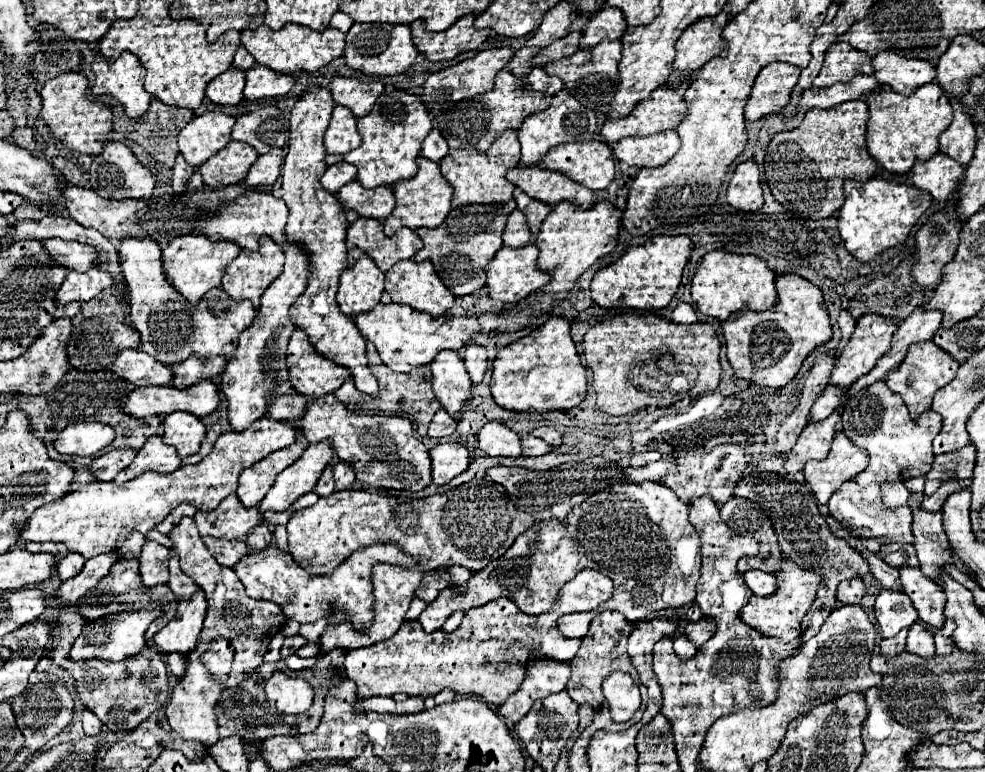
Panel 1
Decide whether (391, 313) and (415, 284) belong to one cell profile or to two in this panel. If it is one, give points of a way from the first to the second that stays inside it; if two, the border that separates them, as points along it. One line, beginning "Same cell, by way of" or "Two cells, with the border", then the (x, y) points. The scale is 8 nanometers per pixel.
Two cells, with the border (392, 302), (410, 306), (410, 308), (418, 312), (428, 313), (434, 318), (439, 318), (448, 313)

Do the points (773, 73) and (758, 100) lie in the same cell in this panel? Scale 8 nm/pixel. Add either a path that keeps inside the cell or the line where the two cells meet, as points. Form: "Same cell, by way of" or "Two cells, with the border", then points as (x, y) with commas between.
Same cell, by way of (765, 87)

